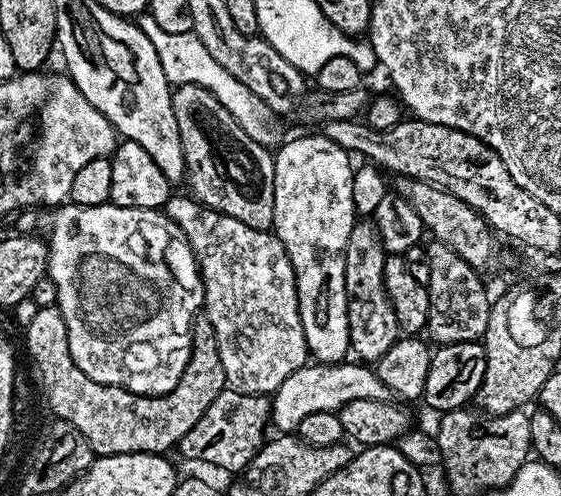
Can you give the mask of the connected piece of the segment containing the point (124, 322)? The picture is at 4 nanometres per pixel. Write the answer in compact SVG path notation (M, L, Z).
M70 202L56 207L51 216L51 240L49 239L49 255L47 258L47 276L57 290L55 304L63 315L63 325L67 328L67 345L69 354L81 370L93 382L110 384L113 388L126 388L139 396L164 396L177 386L181 374L185 374L185 366L191 360L191 338L197 313L203 308L203 276L199 272L199 264L195 260L193 250L177 222L167 217L166 211L157 208L130 208L105 203L101 206L77 206Z

